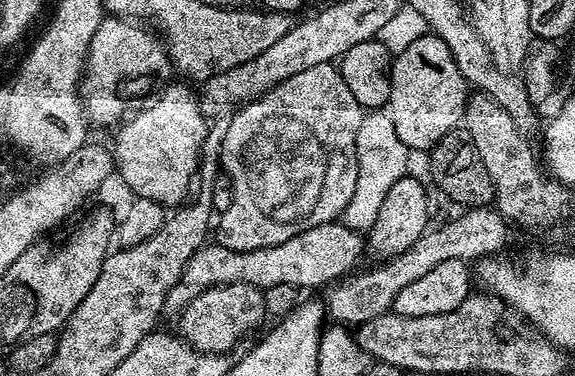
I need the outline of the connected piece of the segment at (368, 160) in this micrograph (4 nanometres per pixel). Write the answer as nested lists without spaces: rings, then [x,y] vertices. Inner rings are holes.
[[[364,122],[361,130],[357,130],[357,188],[353,190],[353,198],[349,206],[341,213],[342,223],[356,232],[363,234],[377,222],[377,214],[385,203],[385,194],[402,176],[408,175],[407,156],[409,149],[397,138],[397,130],[390,122],[371,124]]]

